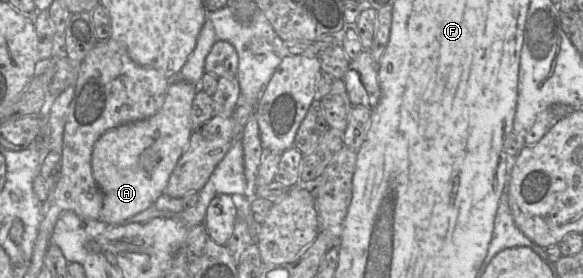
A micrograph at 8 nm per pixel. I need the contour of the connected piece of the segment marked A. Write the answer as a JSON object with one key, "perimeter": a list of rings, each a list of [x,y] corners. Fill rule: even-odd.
{"perimeter":[[[187,81],[170,82],[163,105],[153,116],[107,130],[96,141],[91,158],[94,179],[103,193],[100,220],[120,225],[154,206],[187,149],[192,134],[191,109],[198,86]]]}

